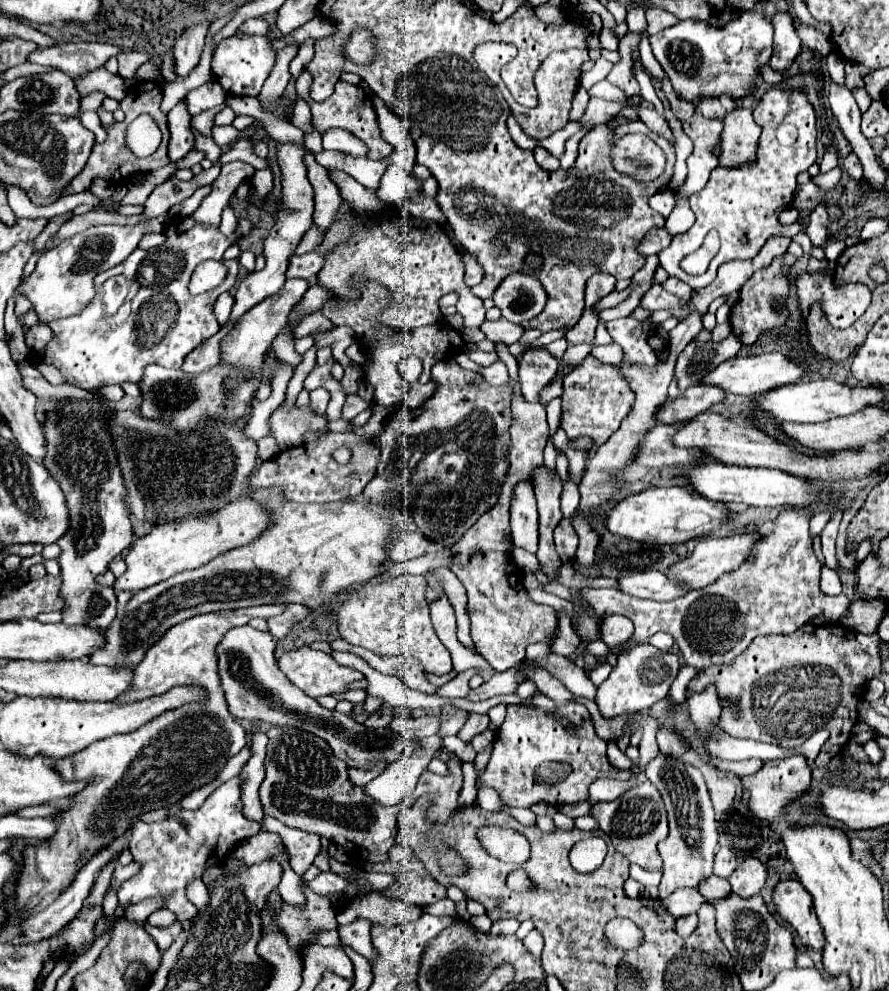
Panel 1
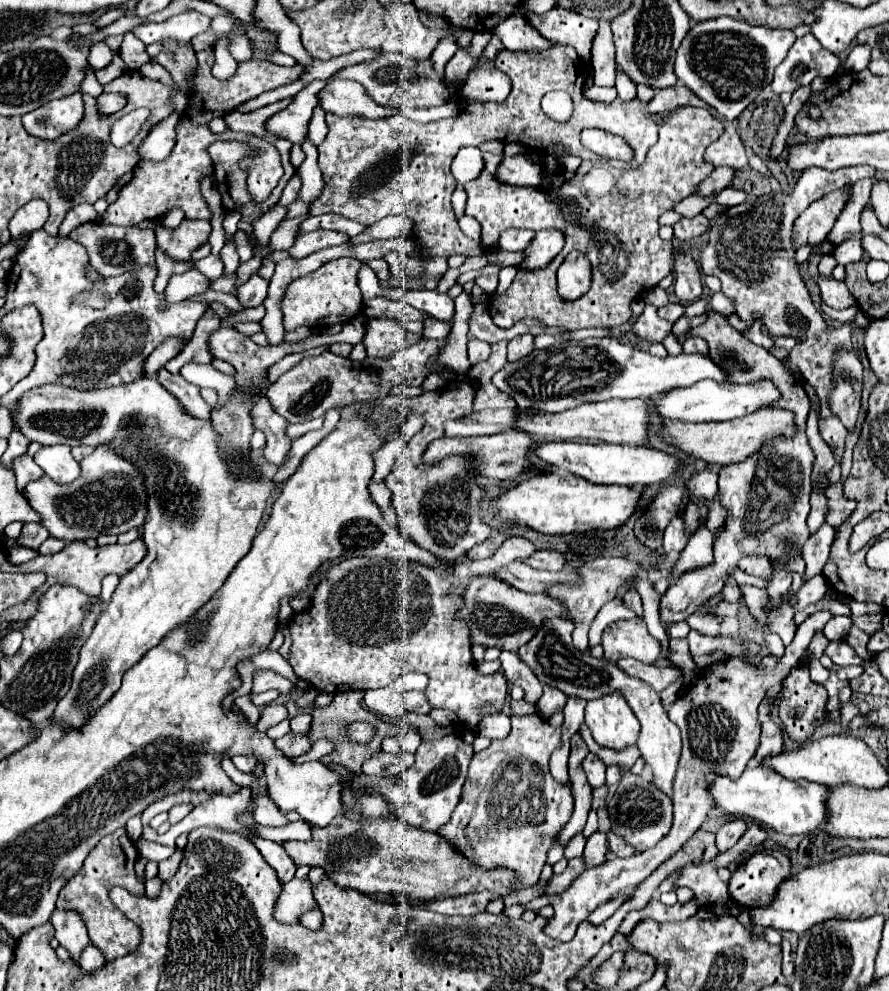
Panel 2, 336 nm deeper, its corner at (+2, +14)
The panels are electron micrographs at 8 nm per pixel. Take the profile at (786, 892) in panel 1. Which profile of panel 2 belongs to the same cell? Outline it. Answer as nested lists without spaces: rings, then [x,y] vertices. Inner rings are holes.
[[[759,850],[729,878],[729,896],[741,906],[765,906],[773,900],[777,886],[789,878],[791,862],[785,854],[773,850]]]

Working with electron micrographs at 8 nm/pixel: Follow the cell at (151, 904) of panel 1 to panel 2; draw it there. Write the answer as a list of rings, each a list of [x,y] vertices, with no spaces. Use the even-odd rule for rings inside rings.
[[[175,850],[175,854],[171,858],[159,862],[159,878],[161,880],[169,880],[177,872],[177,866],[179,866],[181,858],[183,858],[183,852],[181,850]]]

